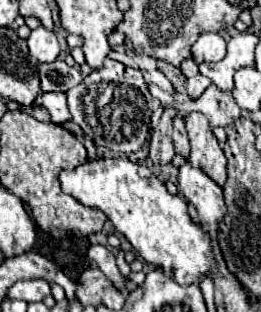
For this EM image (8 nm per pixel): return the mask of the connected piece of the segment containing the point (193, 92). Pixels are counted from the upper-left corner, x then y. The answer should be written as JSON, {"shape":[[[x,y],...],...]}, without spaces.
{"shape":[[[195,75],[195,77],[187,79],[187,93],[189,93],[191,99],[197,99],[209,85],[211,85],[211,81],[209,81],[207,77],[203,77],[203,75]]]}

